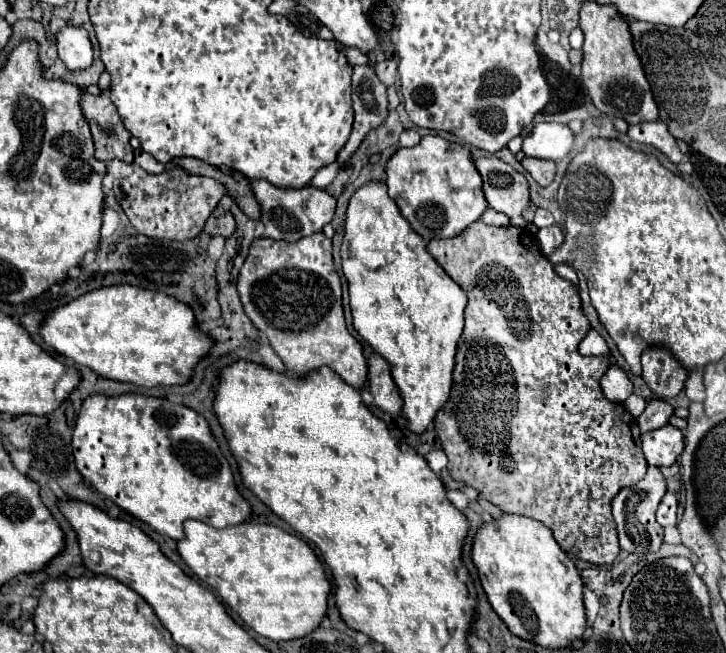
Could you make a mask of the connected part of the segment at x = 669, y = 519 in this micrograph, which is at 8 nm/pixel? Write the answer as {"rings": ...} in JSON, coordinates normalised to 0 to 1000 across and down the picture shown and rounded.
{"rings":[[[919,755],[905,779],[905,798],[919,807],[919,804],[933,804],[933,764],[927,755]]]}

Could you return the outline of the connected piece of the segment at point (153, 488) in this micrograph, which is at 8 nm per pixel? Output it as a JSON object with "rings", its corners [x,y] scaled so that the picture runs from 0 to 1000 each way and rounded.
{"rings":[[[139,602],[123,605],[112,620],[101,660],[101,700],[106,721],[136,755],[186,795],[208,804],[216,816],[241,828],[252,822],[255,795],[282,795],[291,807],[315,807],[335,801],[346,786],[343,770],[324,749],[315,706],[291,669],[285,645],[266,626],[241,620],[225,608],[200,608],[186,602],[161,608],[147,608]]]}

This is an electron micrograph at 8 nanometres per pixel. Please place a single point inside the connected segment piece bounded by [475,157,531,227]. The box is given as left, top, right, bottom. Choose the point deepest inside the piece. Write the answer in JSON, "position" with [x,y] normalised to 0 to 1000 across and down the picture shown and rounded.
{"position":[697,291]}

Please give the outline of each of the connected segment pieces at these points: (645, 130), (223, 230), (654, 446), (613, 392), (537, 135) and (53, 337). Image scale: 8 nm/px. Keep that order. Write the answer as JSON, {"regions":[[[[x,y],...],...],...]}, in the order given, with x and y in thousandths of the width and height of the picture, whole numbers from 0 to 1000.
{"regions":[[[[897,185],[897,188],[880,188],[880,191],[869,191],[864,201],[866,213],[883,222],[894,222],[902,225],[905,231],[910,231],[927,253],[935,253],[941,247],[941,234],[935,231],[930,210],[924,210],[919,191],[913,191],[913,185]]],[[[299,317],[291,332],[282,342],[282,351],[288,360],[304,360],[304,363],[318,363],[318,357],[324,354],[324,335],[315,323]]],[[[916,651],[910,657],[886,663],[883,685],[894,712],[919,715],[927,712],[938,691],[944,688],[944,669],[933,654]]],[[[839,559],[839,565],[828,577],[828,596],[833,608],[839,608],[839,614],[858,617],[872,602],[872,587],[853,559]]],[[[740,188],[720,216],[720,231],[726,240],[775,247],[792,219],[792,207],[781,191],[773,188]]],[[[153,436],[123,446],[92,467],[73,473],[56,495],[56,516],[65,531],[79,538],[81,544],[92,547],[106,559],[117,559],[136,571],[139,577],[158,580],[158,583],[178,583],[191,593],[213,593],[219,587],[227,590],[249,590],[258,587],[269,556],[288,538],[291,519],[271,507],[266,476],[233,455],[222,446],[200,446],[183,436]]]]}

